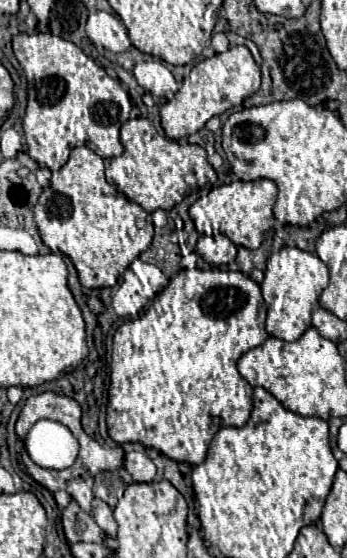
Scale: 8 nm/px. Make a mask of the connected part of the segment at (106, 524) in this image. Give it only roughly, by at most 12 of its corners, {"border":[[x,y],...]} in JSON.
{"border":[[93,499],[93,519],[109,535],[117,535],[111,507]]}

